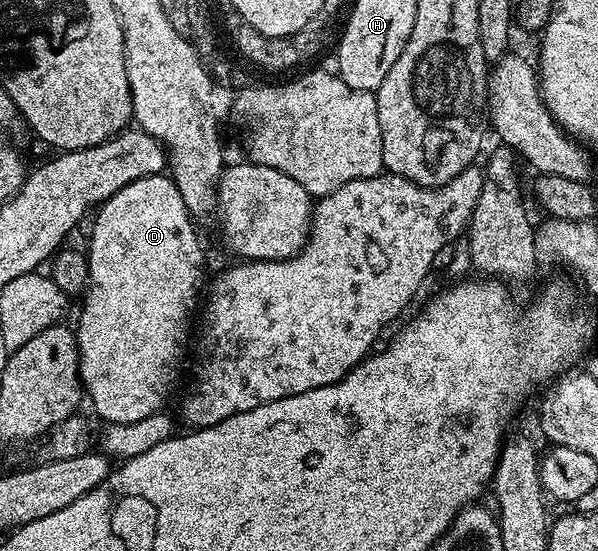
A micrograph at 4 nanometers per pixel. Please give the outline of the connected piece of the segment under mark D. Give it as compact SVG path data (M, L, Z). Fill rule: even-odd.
M164 173L152 174L146 178L135 180L115 196L111 196L107 201L96 207L97 219L93 222L93 231L89 234L89 246L87 245L87 257L89 259L89 287L84 291L83 299L85 303L81 306L81 315L77 318L75 333L77 335L77 351L81 357L79 372L81 373L81 385L87 395L87 402L93 405L93 410L102 418L102 423L108 424L135 424L139 420L147 420L147 416L158 413L161 406L169 398L169 393L173 390L173 385L177 382L177 365L181 362L181 353L185 350L185 345L190 345L189 325L194 325L195 311L199 306L197 293L202 293L201 277L205 274L205 254L201 251L201 242L197 239L195 219L189 213L187 204L183 204L183 196L179 196L179 188L175 185L172 177Z

